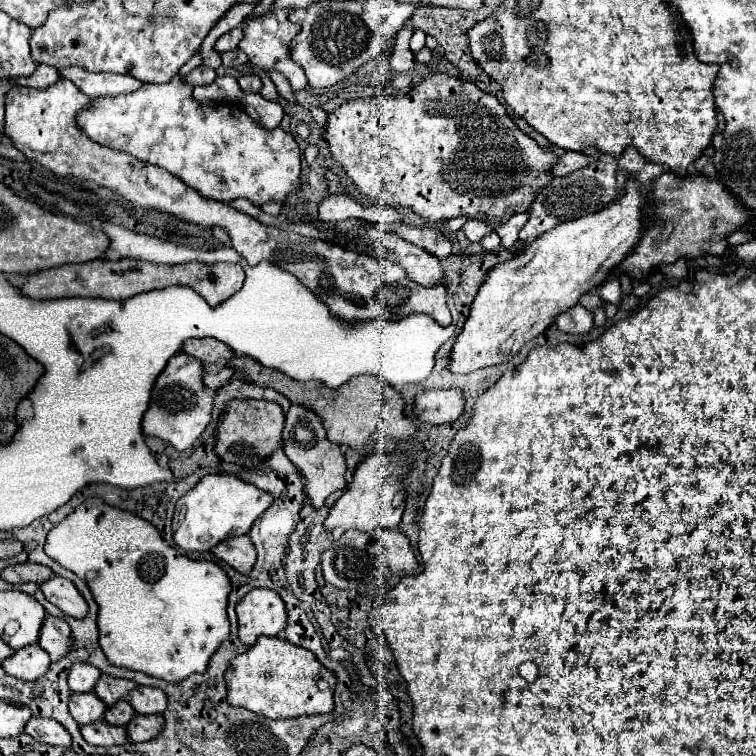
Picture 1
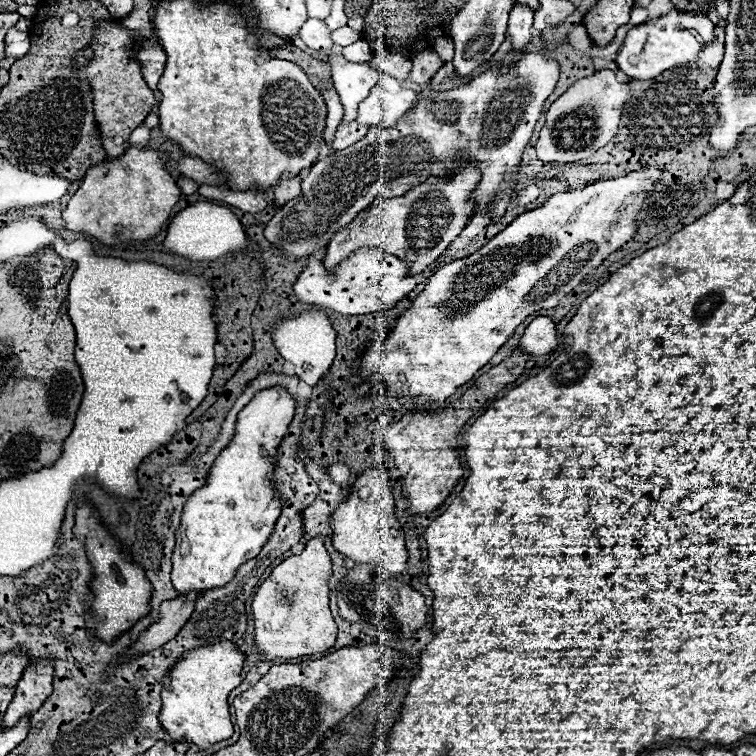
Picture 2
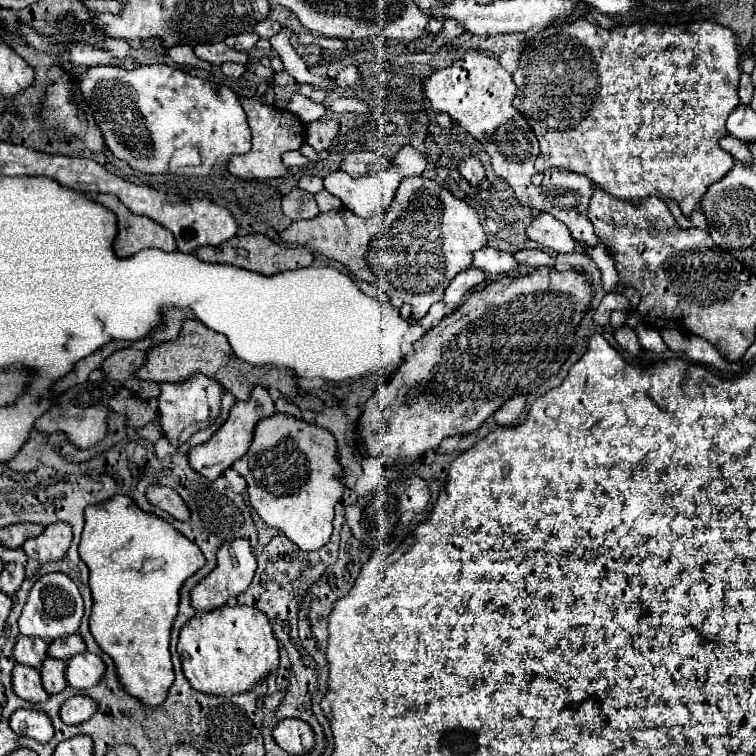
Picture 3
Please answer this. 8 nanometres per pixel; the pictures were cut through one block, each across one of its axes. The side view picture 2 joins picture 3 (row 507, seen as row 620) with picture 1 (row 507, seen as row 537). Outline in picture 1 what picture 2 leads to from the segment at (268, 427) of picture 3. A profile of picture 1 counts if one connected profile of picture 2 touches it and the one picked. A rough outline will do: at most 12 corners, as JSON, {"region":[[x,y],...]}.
{"region":[[292,404],[282,450],[314,508],[346,488],[340,446],[314,410]]}

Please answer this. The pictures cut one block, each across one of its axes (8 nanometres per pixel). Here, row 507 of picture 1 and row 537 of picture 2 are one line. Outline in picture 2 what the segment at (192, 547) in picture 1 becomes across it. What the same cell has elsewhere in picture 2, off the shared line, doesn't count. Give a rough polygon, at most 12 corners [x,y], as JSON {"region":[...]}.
{"region":[[256,394],[184,506],[176,592],[226,586],[268,542],[296,404]]}

